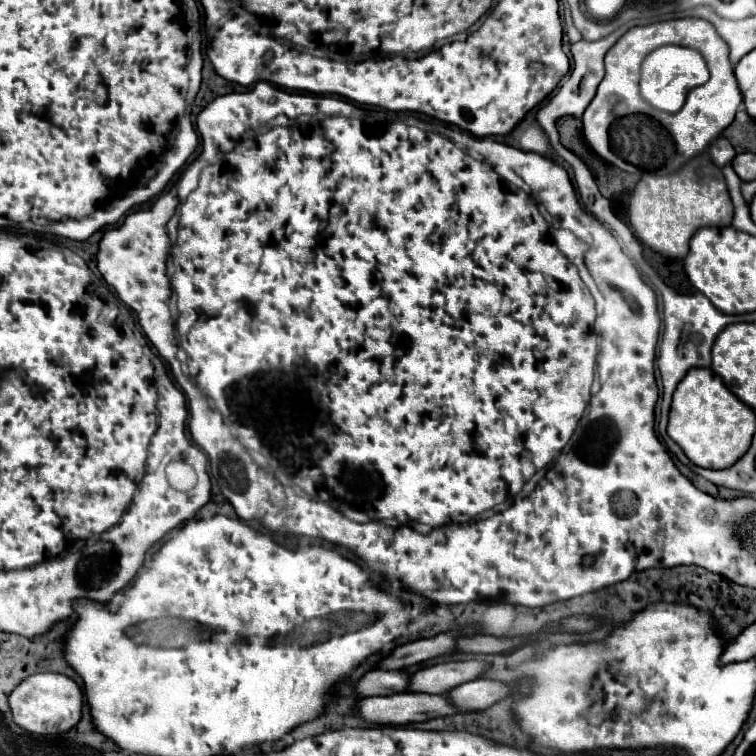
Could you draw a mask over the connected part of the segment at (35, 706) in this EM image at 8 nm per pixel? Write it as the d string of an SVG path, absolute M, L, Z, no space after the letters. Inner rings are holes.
M33 674L25 678L9 696L13 720L29 734L61 734L71 730L81 720L81 688L63 674Z

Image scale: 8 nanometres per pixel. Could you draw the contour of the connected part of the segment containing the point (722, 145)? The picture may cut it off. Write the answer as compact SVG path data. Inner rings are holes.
M719 136L719 138L711 144L709 154L711 154L711 160L713 160L719 168L723 168L723 166L731 164L731 160L735 158L737 152L735 152L733 146L729 144L729 140L725 140L725 136Z

